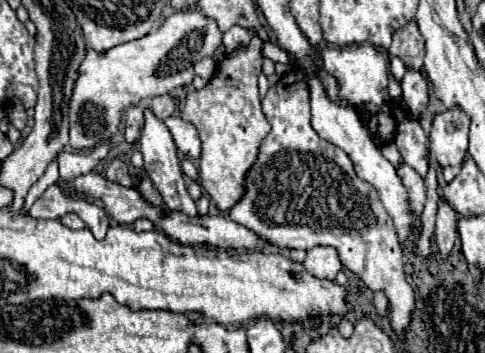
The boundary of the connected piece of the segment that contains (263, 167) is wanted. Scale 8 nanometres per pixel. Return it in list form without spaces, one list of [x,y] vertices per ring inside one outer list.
[[[291,66],[291,68],[279,78],[279,82],[275,82],[275,84],[269,88],[269,92],[267,92],[265,98],[263,98],[263,114],[267,116],[267,120],[271,120],[271,132],[263,138],[263,142],[261,142],[261,146],[259,146],[257,160],[255,160],[255,164],[253,164],[253,166],[247,170],[247,174],[245,174],[245,190],[243,190],[243,196],[241,196],[239,202],[227,212],[229,220],[233,220],[233,222],[237,222],[237,224],[243,224],[243,226],[249,228],[251,232],[255,232],[261,240],[265,240],[265,242],[269,242],[269,244],[273,244],[273,246],[277,246],[277,248],[301,248],[301,250],[309,250],[309,248],[315,246],[315,244],[317,244],[317,246],[333,246],[333,248],[339,252],[341,264],[343,264],[345,268],[349,268],[353,274],[357,274],[357,276],[365,282],[367,288],[371,288],[371,290],[383,290],[383,292],[387,294],[389,304],[391,304],[391,308],[389,308],[391,326],[393,326],[393,330],[395,330],[397,334],[403,334],[405,328],[407,328],[409,322],[411,322],[411,312],[413,312],[413,306],[415,306],[413,288],[411,288],[411,286],[407,284],[407,280],[405,280],[405,266],[403,266],[403,254],[405,254],[405,252],[401,250],[401,244],[399,244],[399,238],[397,238],[397,234],[395,234],[395,226],[393,226],[389,214],[385,212],[383,204],[379,202],[377,190],[375,190],[369,182],[361,180],[361,178],[355,174],[351,158],[349,158],[345,152],[341,152],[341,148],[333,146],[331,142],[327,142],[327,140],[323,140],[323,138],[319,138],[319,136],[315,134],[315,130],[313,130],[313,126],[311,126],[311,116],[309,116],[309,84],[307,84],[307,72],[305,72],[301,66]]]

